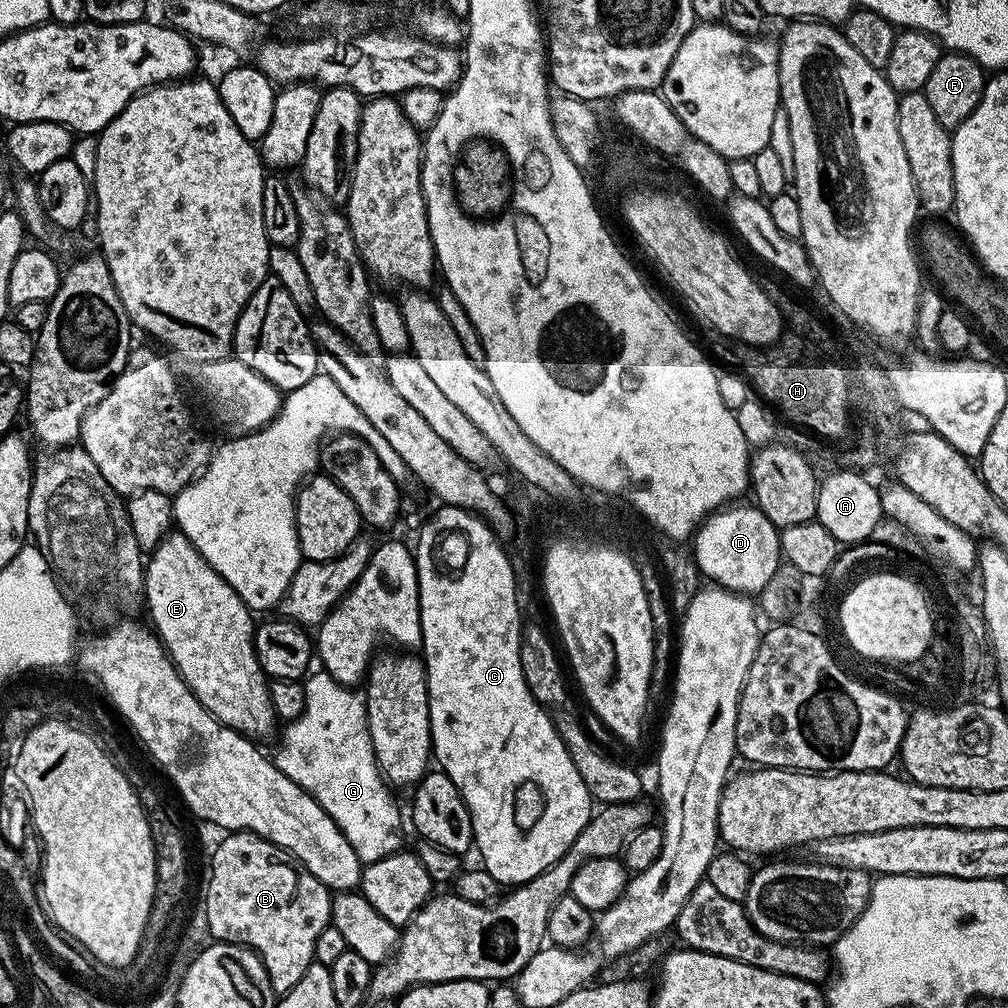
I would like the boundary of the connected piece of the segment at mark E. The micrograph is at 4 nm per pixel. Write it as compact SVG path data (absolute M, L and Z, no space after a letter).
M179 530L169 531L151 549L144 570L143 599L148 604L151 627L168 652L168 657L180 671L180 677L190 686L190 690L206 706L215 720L227 728L232 728L249 738L268 736L277 731L278 717L270 702L269 677L260 669L254 643L253 613L241 602L240 596L202 558L202 554L184 537Z

